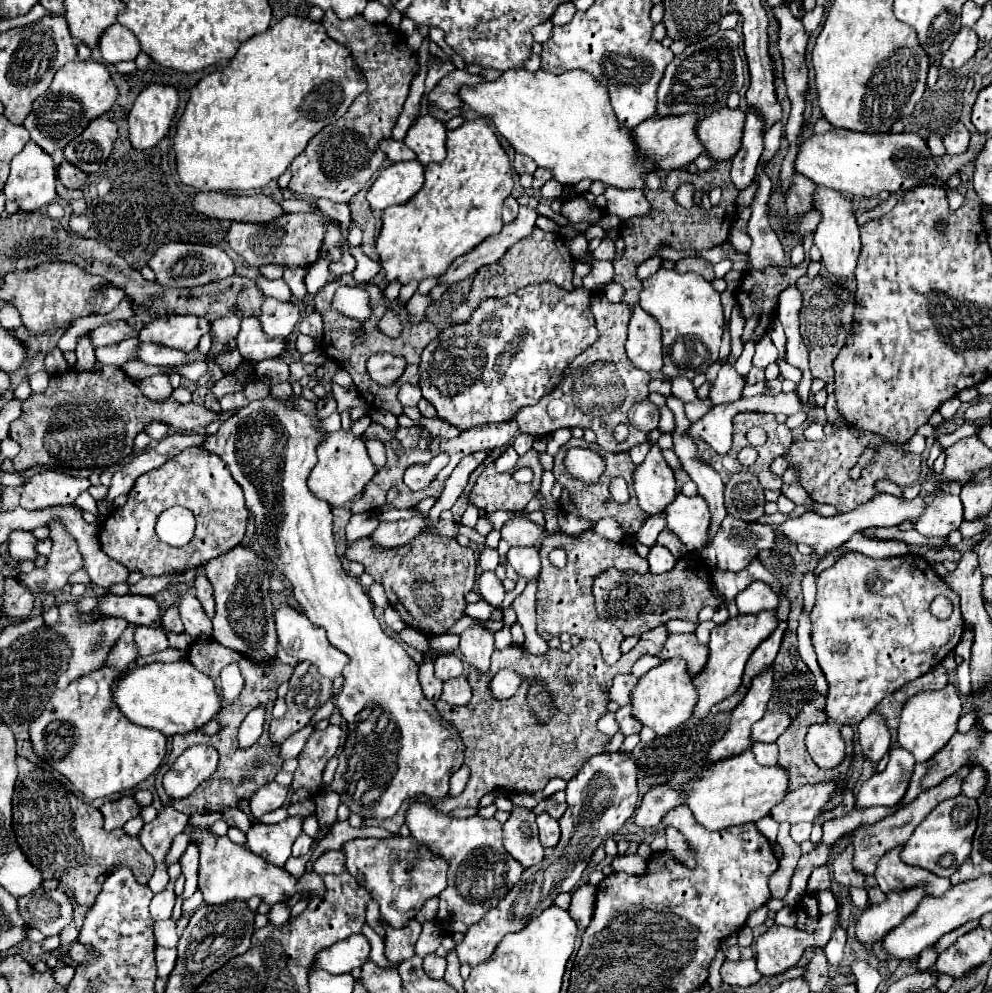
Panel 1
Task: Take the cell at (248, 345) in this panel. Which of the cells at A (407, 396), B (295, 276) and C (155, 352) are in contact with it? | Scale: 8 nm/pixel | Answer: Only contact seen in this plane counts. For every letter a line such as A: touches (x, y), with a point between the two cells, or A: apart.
A: apart
B: apart
C: apart

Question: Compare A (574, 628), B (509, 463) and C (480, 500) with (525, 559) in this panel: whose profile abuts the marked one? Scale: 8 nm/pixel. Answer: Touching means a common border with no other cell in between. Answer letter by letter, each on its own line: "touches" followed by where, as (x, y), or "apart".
A: touches (540, 564)
B: apart
C: apart

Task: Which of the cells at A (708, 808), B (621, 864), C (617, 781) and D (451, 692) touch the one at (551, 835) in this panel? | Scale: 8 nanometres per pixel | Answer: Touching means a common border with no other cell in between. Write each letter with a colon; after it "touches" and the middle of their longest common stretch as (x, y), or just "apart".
A: apart
B: apart
C: touches (559, 837)
D: apart

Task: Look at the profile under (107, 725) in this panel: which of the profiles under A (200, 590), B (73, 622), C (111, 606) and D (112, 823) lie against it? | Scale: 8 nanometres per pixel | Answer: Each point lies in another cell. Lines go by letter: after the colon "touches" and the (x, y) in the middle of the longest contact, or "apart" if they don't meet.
A: apart
B: touches (79, 676)
C: apart
D: touches (123, 793)

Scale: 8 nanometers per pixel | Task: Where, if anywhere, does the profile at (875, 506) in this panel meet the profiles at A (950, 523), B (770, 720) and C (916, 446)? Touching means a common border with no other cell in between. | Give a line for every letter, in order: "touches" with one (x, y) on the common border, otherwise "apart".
A: touches (925, 507)
B: apart
C: apart

